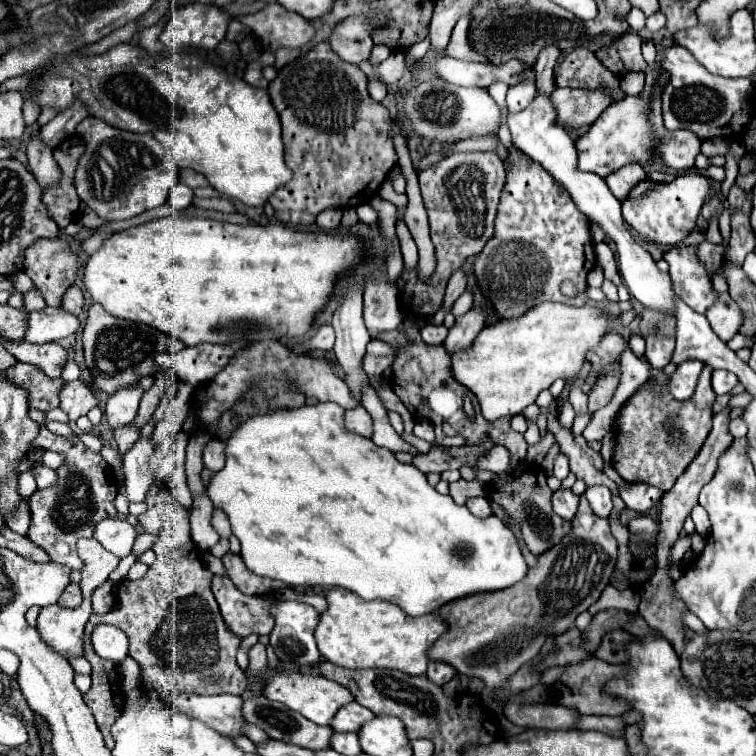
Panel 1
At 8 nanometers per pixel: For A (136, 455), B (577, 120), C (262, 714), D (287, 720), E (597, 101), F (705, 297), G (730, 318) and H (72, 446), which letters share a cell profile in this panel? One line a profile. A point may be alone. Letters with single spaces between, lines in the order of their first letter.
A
B E
C D
F
G
H

